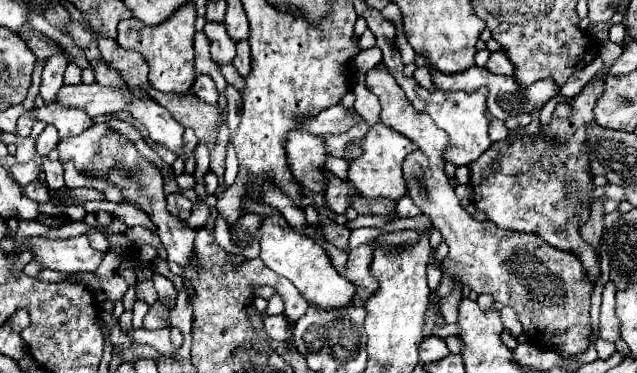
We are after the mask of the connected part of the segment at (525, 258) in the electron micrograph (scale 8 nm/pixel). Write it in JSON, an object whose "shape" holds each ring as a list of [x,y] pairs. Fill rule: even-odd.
{"shape":[[[379,64],[365,74],[365,86],[379,98],[383,124],[407,136],[411,142],[417,142],[417,150],[411,152],[411,156],[407,156],[403,162],[407,192],[411,192],[413,202],[425,216],[431,218],[431,224],[443,234],[443,242],[449,246],[449,254],[441,264],[443,278],[435,290],[437,302],[433,304],[433,310],[439,318],[435,328],[447,324],[441,314],[441,306],[445,296],[455,290],[455,282],[459,282],[461,288],[469,288],[475,294],[489,294],[495,302],[511,306],[517,312],[517,320],[523,324],[523,332],[535,346],[543,350],[565,352],[567,356],[585,352],[591,336],[589,298],[593,288],[583,266],[579,264],[579,258],[575,258],[571,252],[549,246],[537,234],[503,230],[489,220],[475,220],[459,204],[451,180],[443,170],[443,154],[449,146],[449,136],[435,126],[429,114],[417,112],[411,106],[385,64]],[[419,180],[423,180],[427,188],[427,200],[419,198]]]}

